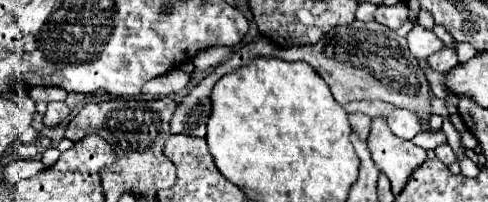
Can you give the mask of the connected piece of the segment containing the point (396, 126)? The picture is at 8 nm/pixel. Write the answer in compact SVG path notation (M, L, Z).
M394 109L386 117L386 121L388 121L392 133L402 137L402 139L414 139L422 131L422 125L420 125L418 117L408 109Z

